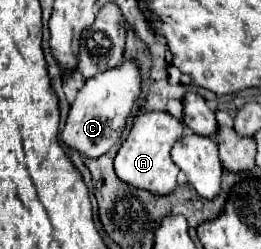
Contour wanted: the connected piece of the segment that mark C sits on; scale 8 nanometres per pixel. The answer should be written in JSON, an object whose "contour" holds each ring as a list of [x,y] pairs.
{"contour":[[[126,60],[124,64],[86,80],[86,84],[80,88],[76,100],[70,106],[70,114],[62,130],[64,146],[80,152],[86,158],[98,158],[106,154],[116,142],[120,142],[138,94],[140,94],[140,70],[134,60]]]}

